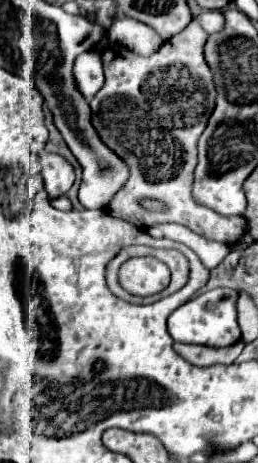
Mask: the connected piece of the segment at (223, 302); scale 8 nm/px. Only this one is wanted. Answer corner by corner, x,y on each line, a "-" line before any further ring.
217,287
211,289
183,307
175,309
167,321
167,329
174,342
197,343
197,345
229,345
239,341
239,325
237,325
237,291

